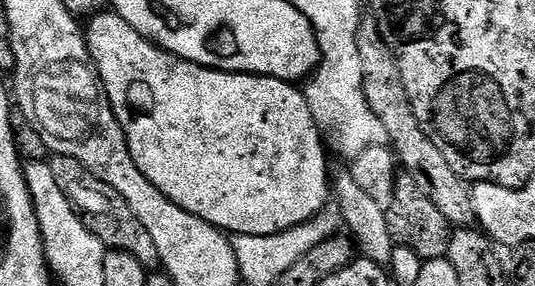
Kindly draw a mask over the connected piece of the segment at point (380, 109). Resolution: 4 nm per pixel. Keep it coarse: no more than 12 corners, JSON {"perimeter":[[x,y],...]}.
{"perimeter":[[374,17],[357,46],[365,96],[398,165],[452,227],[472,225],[471,186],[425,136]]}

